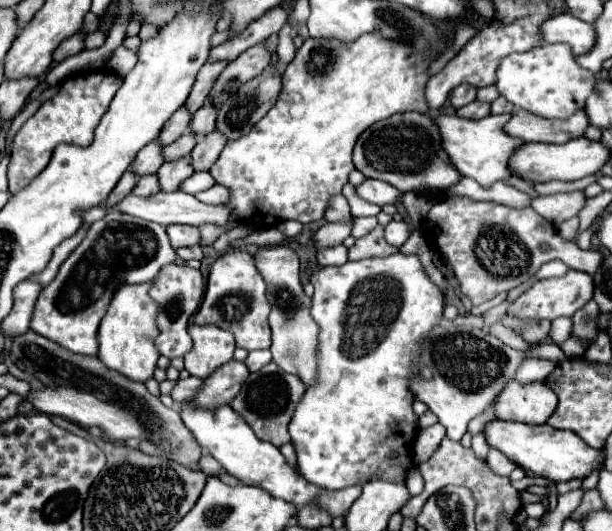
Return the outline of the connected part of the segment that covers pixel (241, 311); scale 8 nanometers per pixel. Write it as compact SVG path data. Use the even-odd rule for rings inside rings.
M228 249L214 261L210 269L204 301L198 313L194 315L194 323L198 325L214 323L216 327L234 333L236 347L254 351L270 347L268 315L270 315L270 303L266 299L266 283L254 265L254 257L248 251Z

